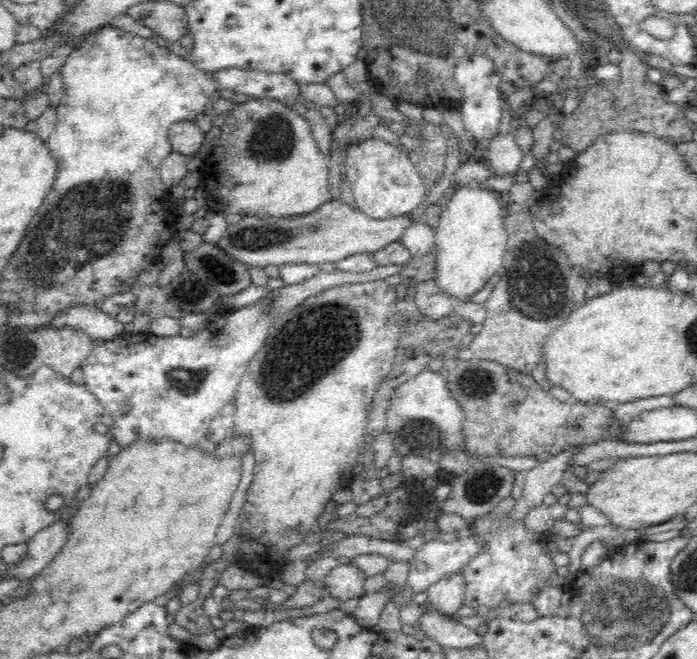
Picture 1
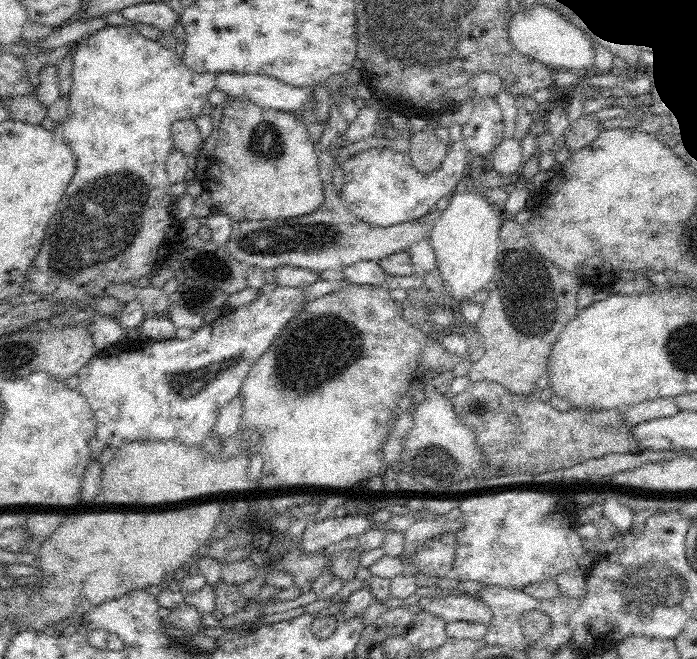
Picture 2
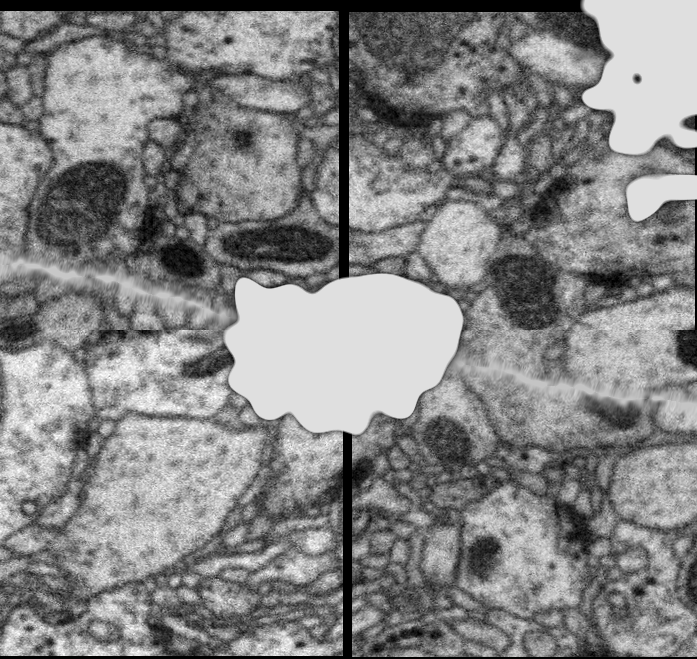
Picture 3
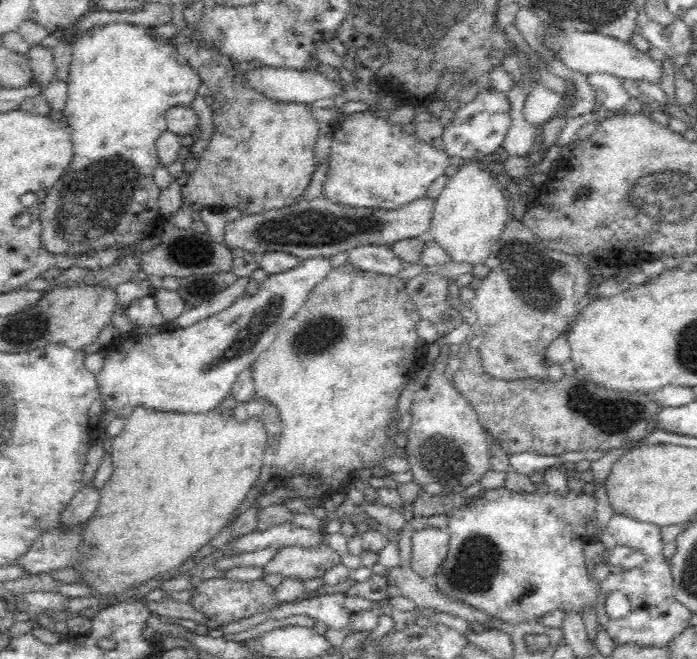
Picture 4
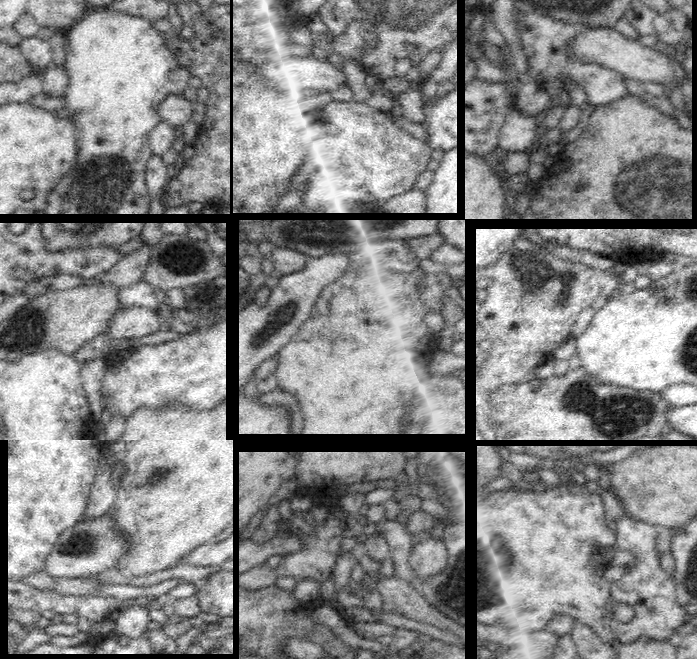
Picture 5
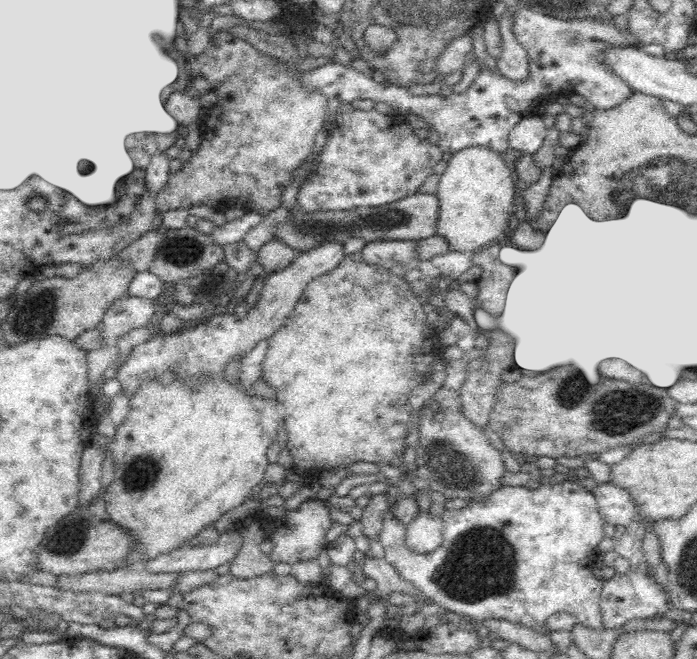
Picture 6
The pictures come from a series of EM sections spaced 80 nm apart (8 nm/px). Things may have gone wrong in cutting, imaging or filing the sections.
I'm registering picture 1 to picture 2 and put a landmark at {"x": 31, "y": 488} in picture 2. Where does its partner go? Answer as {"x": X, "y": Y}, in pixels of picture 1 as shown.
{"x": 43, "y": 469}

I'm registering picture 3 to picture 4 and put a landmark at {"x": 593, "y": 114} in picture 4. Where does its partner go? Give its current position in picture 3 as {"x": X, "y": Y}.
{"x": 588, "y": 128}

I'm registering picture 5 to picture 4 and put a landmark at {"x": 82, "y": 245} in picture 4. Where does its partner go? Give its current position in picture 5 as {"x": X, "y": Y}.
{"x": 77, "y": 252}

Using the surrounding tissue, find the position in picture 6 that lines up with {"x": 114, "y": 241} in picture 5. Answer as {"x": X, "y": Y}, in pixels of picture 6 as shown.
{"x": 119, "y": 234}

